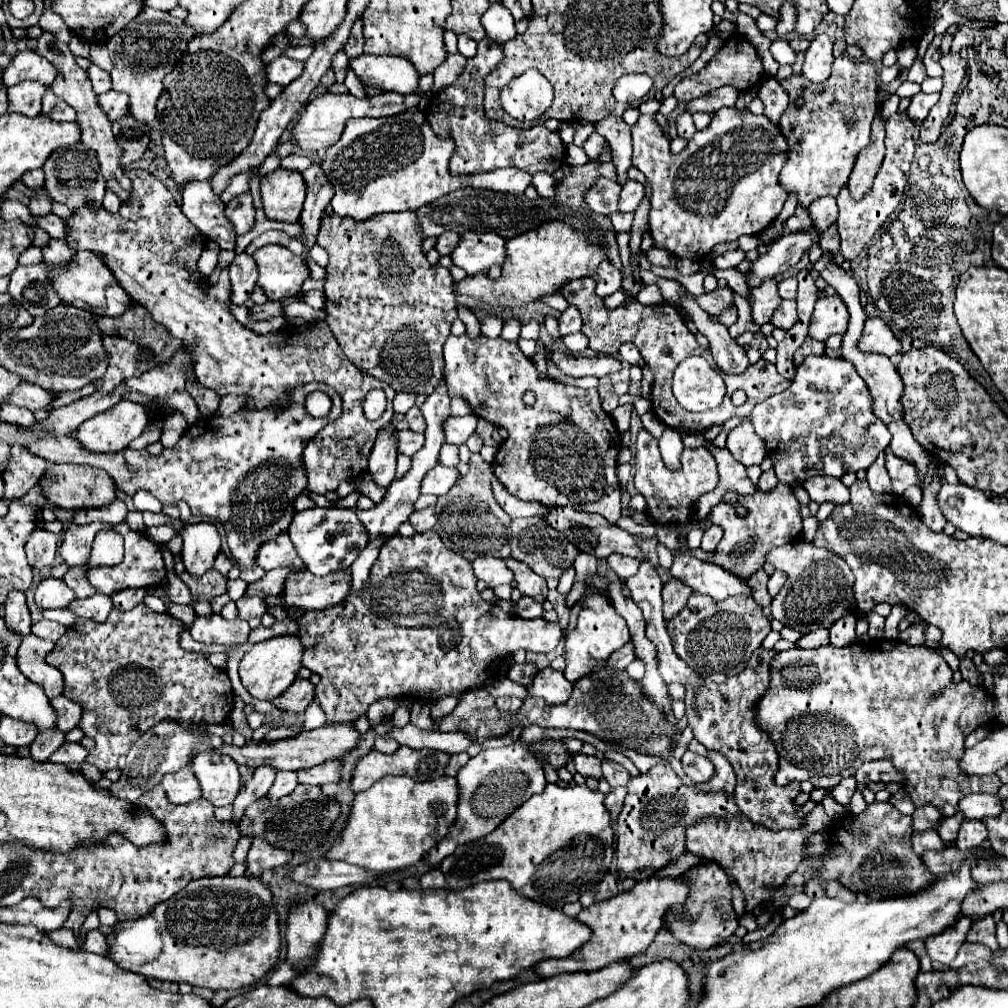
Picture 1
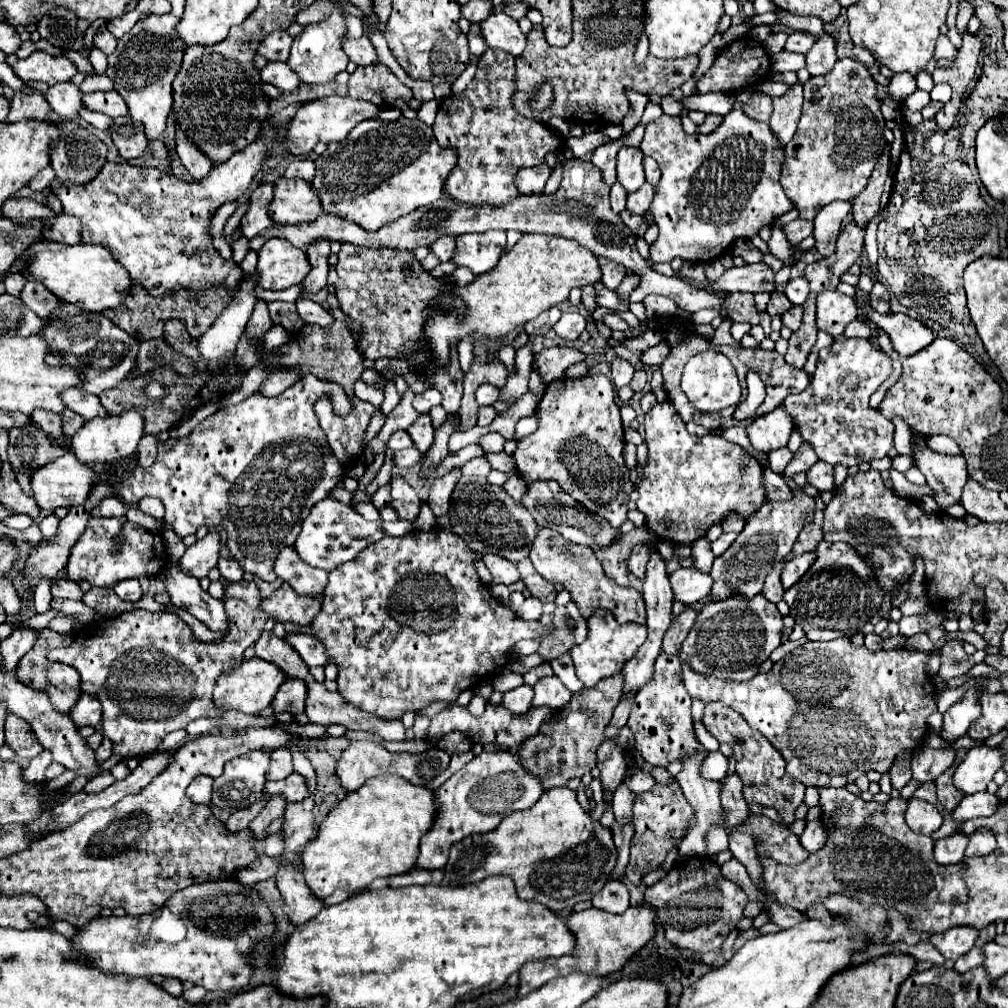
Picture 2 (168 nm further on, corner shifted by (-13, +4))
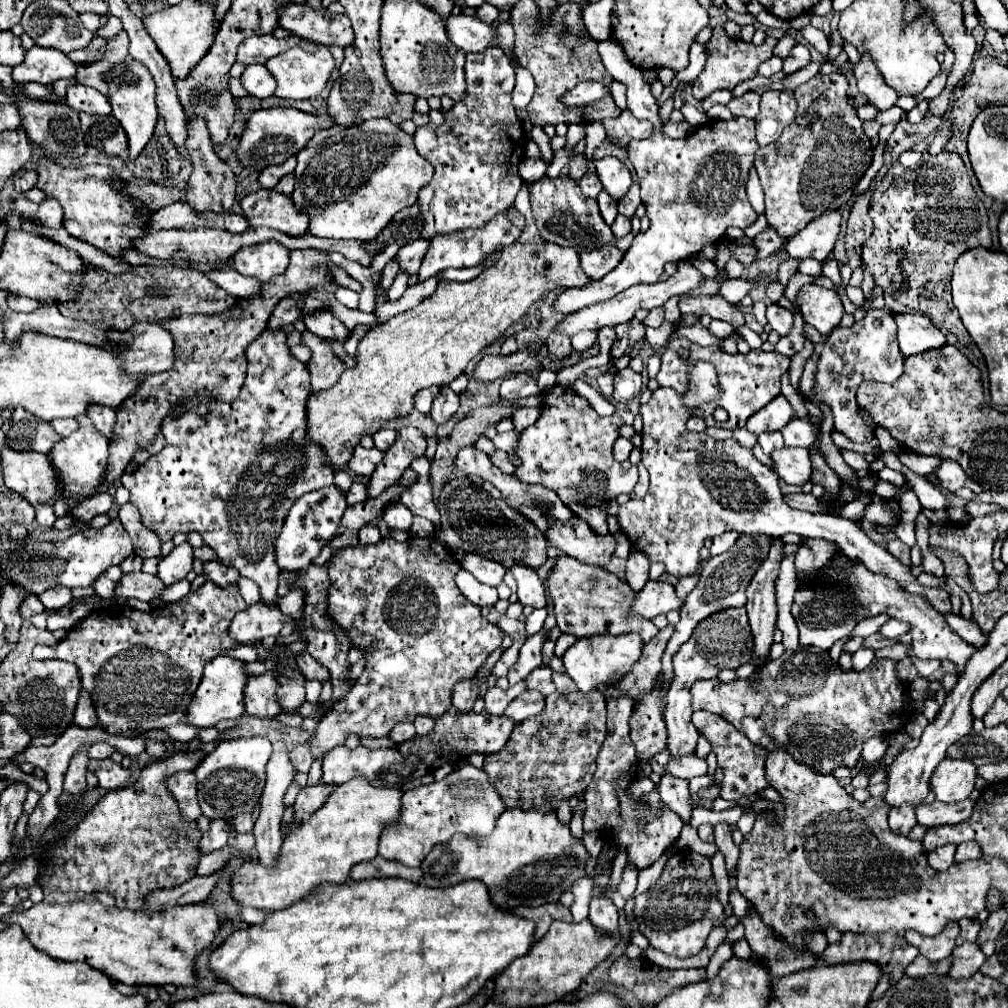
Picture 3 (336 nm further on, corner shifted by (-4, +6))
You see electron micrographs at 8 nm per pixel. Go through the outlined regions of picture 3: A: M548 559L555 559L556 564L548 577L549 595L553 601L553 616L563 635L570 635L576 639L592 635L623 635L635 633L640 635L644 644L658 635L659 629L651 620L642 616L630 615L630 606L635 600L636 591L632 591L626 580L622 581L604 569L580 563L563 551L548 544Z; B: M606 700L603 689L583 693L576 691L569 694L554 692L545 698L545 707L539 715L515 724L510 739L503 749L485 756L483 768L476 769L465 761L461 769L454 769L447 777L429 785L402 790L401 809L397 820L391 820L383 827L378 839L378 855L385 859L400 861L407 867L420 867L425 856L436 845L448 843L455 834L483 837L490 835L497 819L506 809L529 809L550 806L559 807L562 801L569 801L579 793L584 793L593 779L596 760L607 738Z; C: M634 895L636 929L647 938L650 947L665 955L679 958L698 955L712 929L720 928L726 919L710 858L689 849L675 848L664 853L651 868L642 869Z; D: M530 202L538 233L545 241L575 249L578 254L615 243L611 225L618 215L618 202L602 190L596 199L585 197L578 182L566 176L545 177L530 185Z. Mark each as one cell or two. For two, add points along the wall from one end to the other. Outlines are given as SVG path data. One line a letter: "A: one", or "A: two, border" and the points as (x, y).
A: one
B: two, border (482, 768), (489, 783), (497, 791), (506, 808)
C: two, border (671, 851), (671, 856), (664, 863), (657, 879), (646, 891), (635, 896)
D: two, border (596, 199), (600, 216), (610, 226)

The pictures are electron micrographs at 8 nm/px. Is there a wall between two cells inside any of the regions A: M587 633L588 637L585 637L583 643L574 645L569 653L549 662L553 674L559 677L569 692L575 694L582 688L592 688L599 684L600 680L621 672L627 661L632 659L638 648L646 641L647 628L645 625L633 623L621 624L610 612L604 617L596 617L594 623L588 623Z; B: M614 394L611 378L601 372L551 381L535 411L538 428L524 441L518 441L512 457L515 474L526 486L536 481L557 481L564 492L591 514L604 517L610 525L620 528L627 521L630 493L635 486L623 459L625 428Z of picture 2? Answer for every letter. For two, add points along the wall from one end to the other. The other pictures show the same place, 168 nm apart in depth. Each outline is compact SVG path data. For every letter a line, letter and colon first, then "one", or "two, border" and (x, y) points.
A: two, border (569, 653), (574, 665), (575, 675), (585, 687)
B: one

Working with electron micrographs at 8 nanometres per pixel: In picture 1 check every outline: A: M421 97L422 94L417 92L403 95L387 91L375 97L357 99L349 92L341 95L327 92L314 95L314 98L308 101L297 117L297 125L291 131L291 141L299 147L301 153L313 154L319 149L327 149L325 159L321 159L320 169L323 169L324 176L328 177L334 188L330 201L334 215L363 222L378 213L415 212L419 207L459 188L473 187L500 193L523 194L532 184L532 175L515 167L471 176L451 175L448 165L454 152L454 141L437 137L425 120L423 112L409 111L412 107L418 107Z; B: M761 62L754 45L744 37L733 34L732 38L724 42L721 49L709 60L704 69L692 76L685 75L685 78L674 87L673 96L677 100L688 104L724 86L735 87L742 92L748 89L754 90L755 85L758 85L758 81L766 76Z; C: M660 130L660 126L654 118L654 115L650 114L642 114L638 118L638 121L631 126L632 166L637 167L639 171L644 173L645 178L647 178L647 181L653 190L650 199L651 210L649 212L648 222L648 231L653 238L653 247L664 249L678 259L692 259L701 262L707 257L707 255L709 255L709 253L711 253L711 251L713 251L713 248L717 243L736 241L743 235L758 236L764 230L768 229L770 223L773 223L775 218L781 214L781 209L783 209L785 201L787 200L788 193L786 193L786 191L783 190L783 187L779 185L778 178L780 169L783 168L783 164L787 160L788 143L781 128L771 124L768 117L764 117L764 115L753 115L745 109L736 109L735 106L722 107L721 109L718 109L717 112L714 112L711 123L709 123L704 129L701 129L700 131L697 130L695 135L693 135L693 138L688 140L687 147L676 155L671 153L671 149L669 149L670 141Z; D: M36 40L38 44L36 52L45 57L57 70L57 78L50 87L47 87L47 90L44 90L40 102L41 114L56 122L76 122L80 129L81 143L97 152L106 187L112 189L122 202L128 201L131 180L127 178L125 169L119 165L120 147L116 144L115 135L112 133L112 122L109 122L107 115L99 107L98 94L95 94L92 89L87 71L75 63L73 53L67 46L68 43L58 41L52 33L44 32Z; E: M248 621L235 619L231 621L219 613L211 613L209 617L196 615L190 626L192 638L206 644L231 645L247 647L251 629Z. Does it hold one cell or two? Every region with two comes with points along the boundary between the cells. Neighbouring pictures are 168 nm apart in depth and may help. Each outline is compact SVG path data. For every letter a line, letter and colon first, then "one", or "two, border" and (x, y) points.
A: two, border (408, 110), (406, 109), (389, 116), (352, 117), (346, 122), (339, 138), (327, 149)
B: one
C: one
D: two, border (51, 86), (73, 109), (76, 121)
E: one

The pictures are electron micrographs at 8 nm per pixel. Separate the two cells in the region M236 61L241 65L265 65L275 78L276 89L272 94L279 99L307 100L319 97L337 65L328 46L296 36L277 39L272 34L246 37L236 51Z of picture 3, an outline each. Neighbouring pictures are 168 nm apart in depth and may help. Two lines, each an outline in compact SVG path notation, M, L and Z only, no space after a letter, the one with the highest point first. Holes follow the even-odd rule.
M272 34L246 37L236 51L236 61L241 65L265 65L271 57L288 49L299 47L302 51L315 52L319 44L296 36L277 39Z
M318 45L315 52L311 53L302 51L299 47L293 47L282 54L276 55L276 57L271 57L265 63L265 67L275 78L276 89L272 95L279 99L290 99L293 101L295 99L307 100L319 97L319 94L325 89L331 74L337 67L335 63L333 55L330 53L328 46L325 45Z

